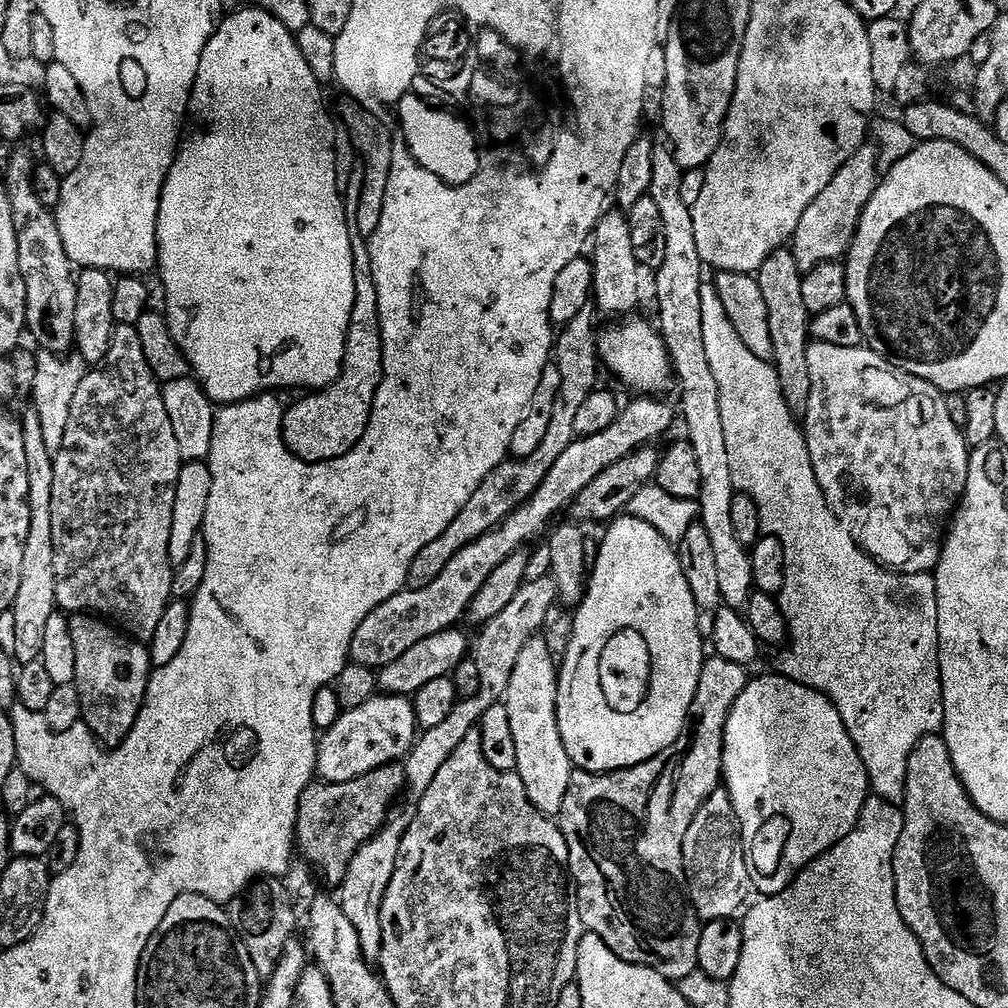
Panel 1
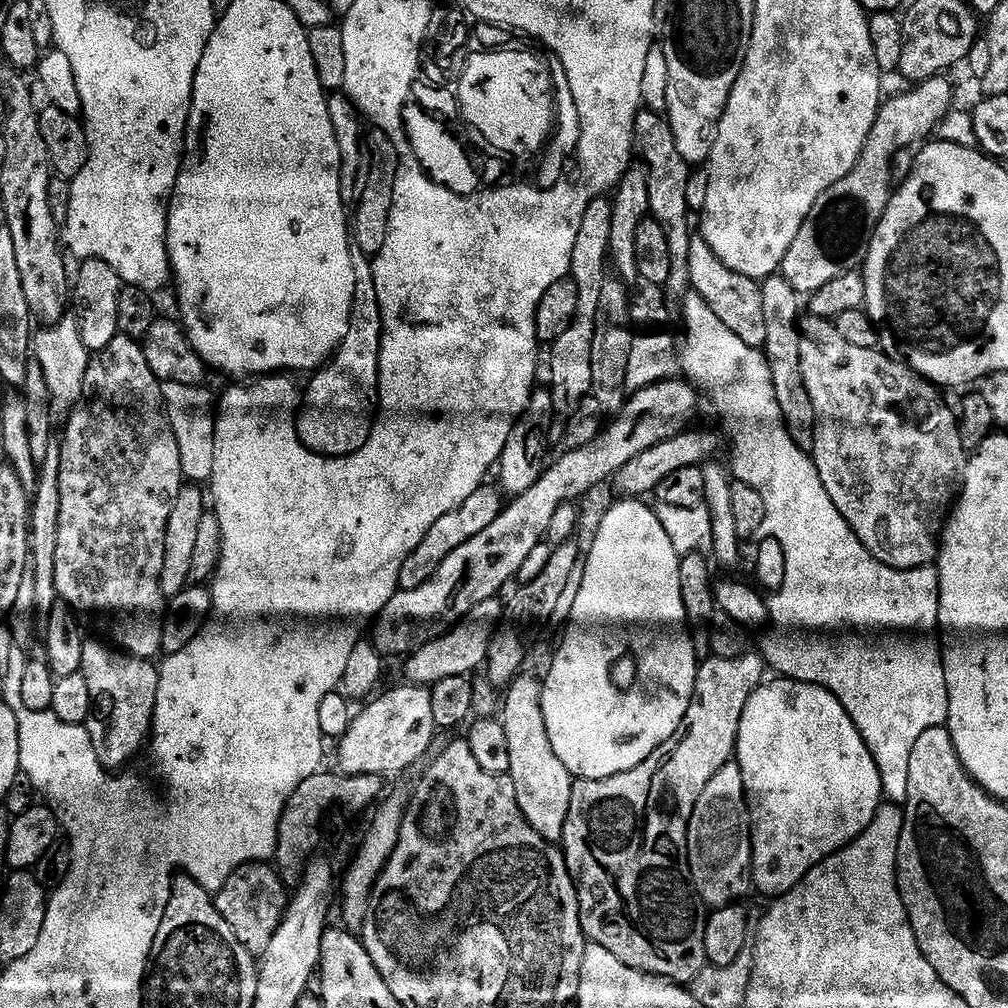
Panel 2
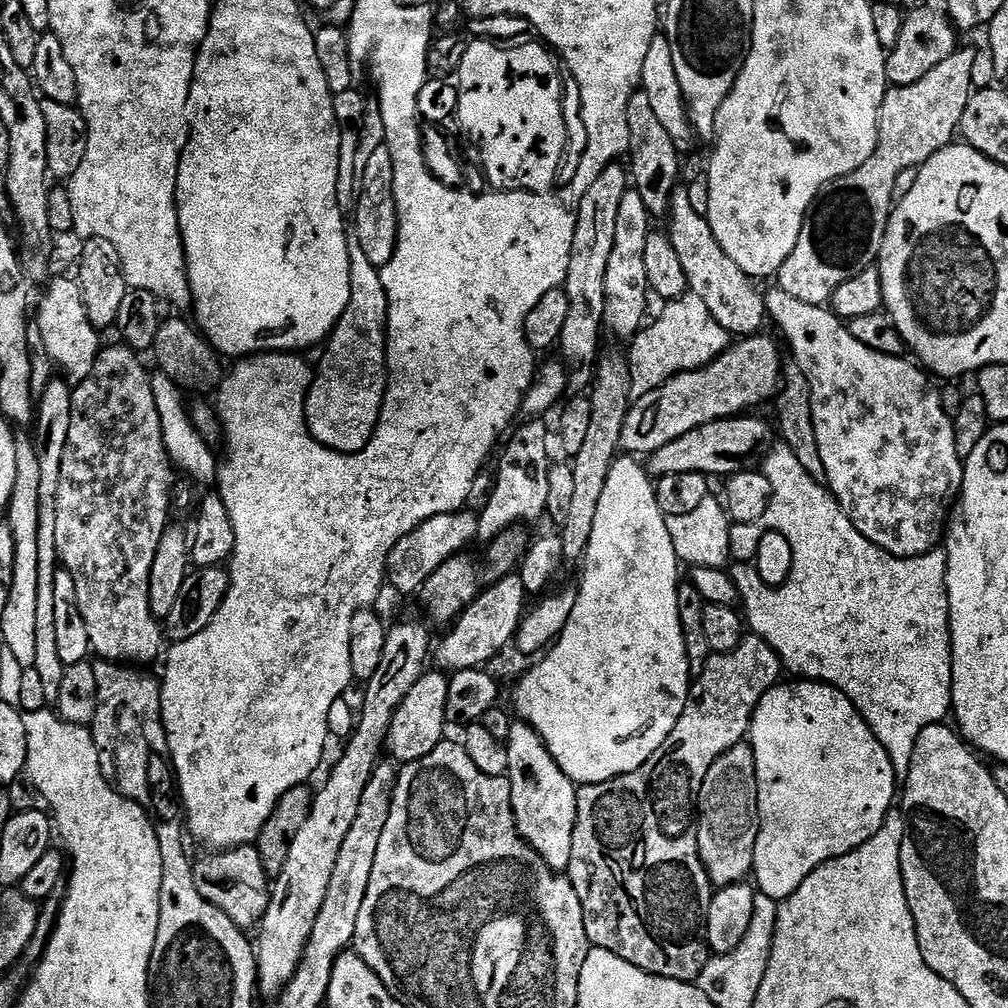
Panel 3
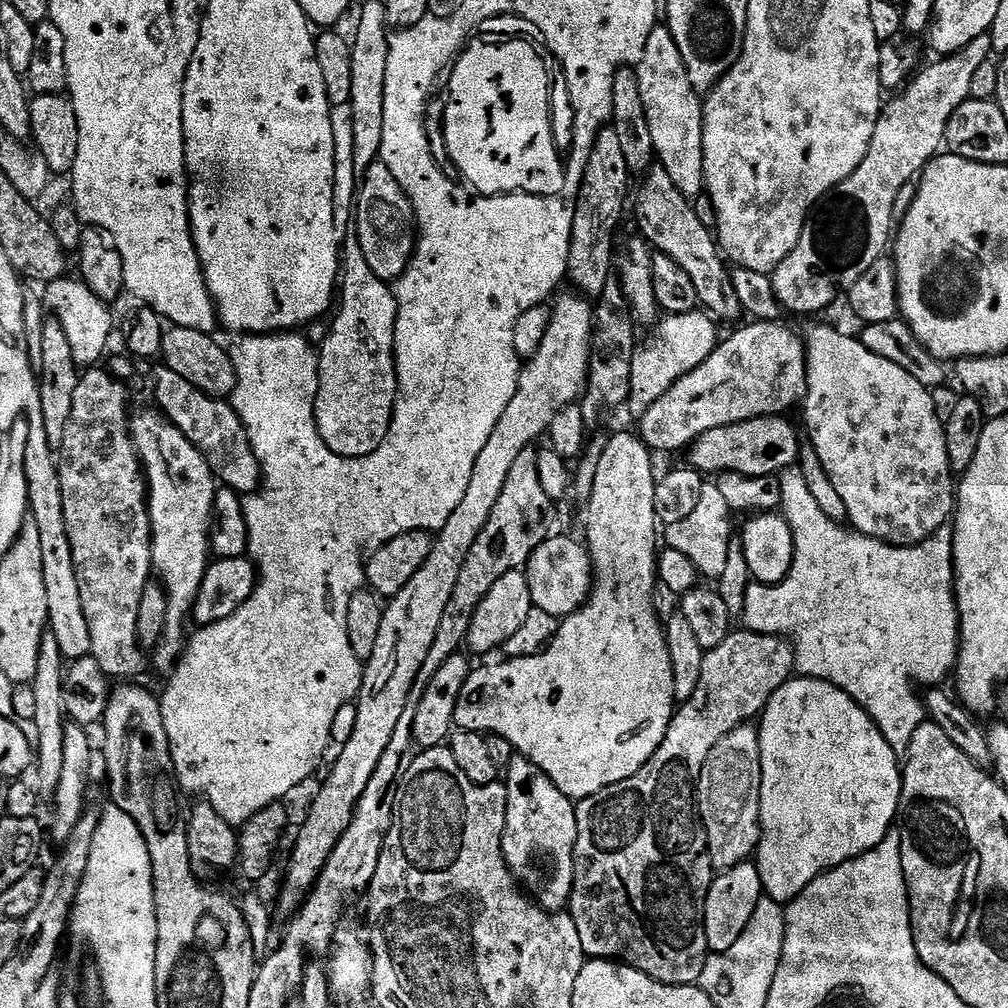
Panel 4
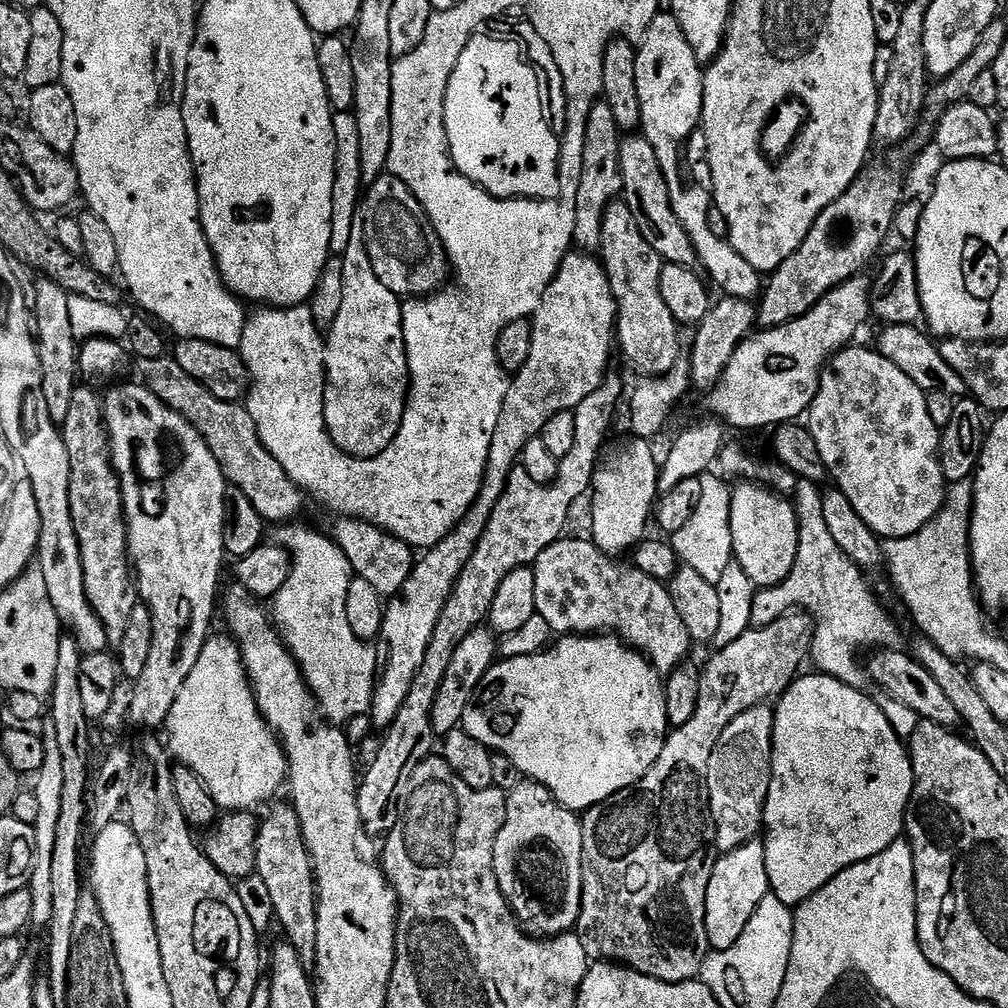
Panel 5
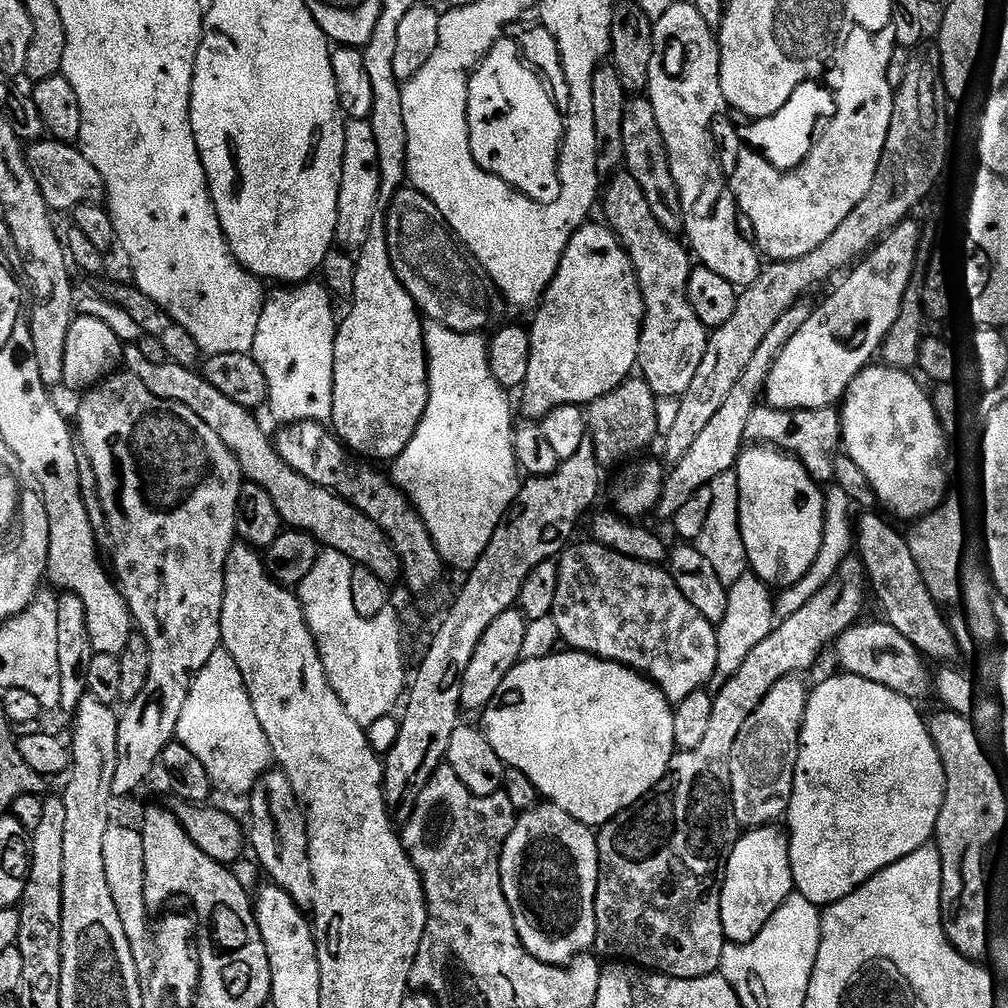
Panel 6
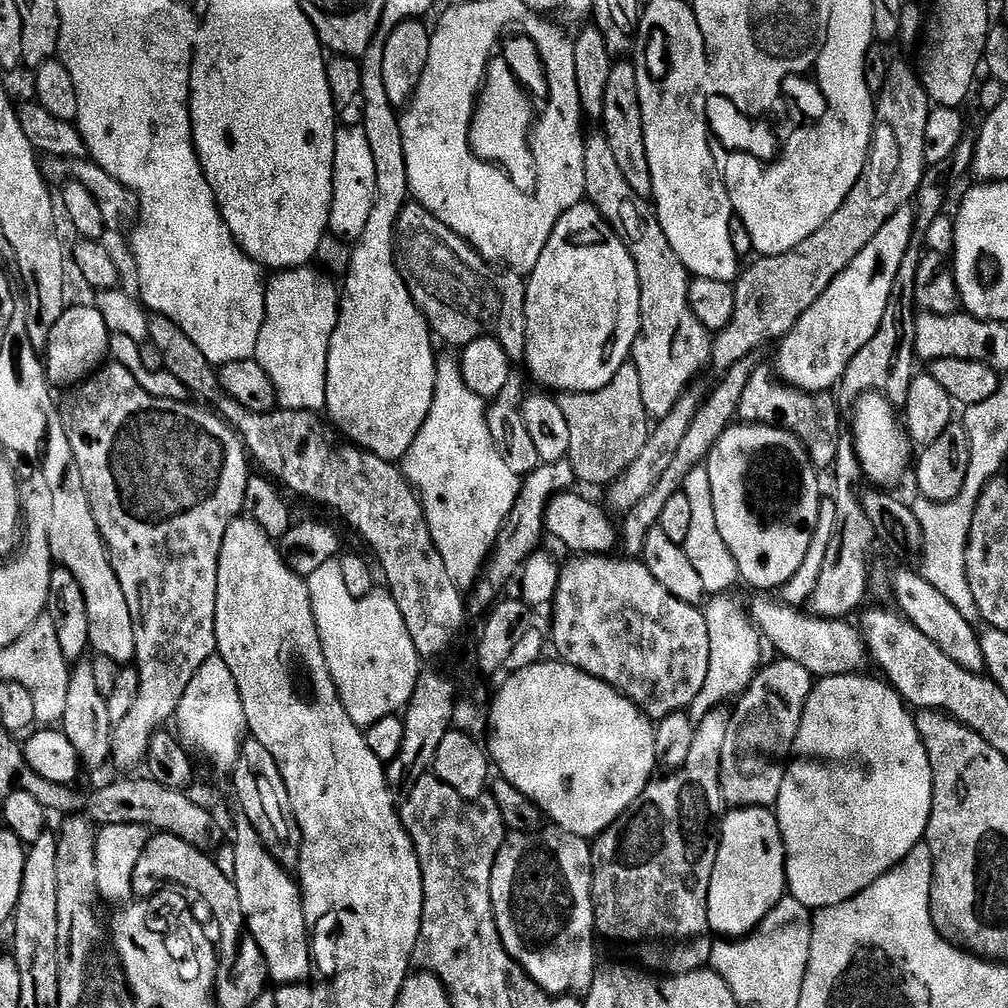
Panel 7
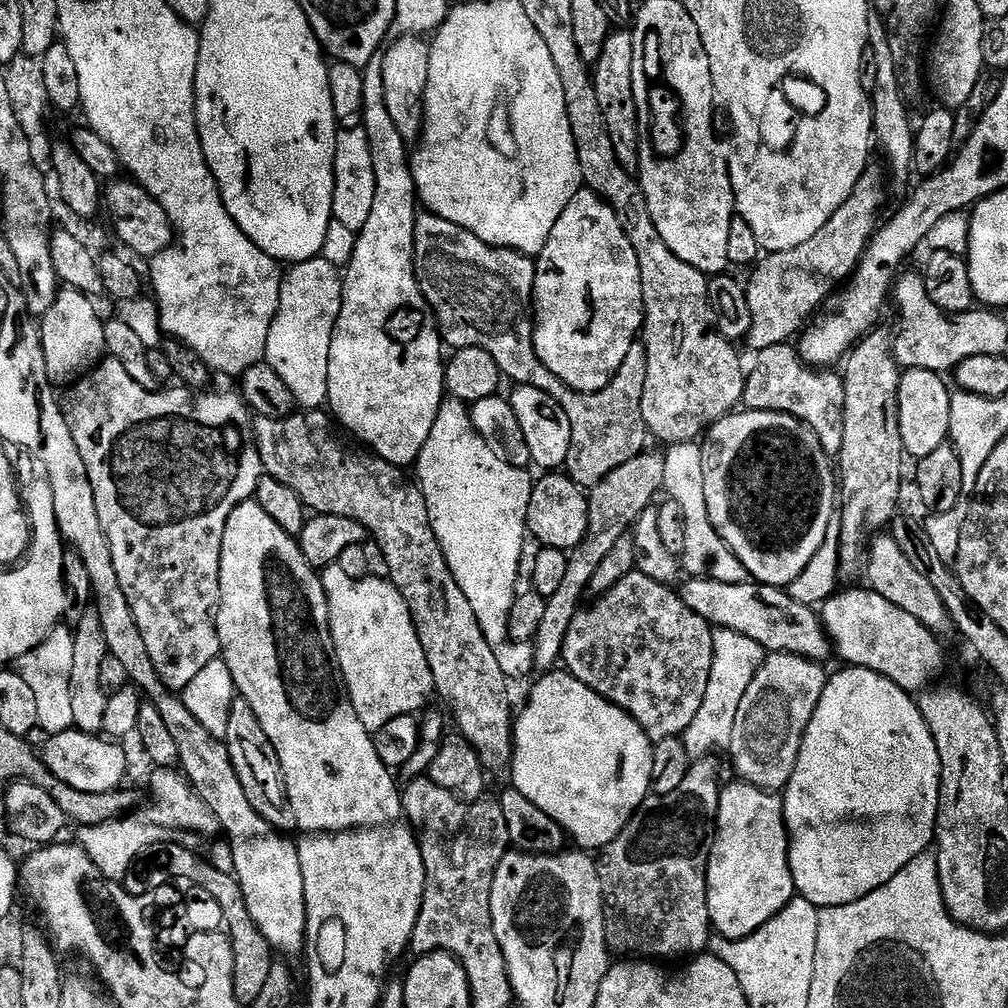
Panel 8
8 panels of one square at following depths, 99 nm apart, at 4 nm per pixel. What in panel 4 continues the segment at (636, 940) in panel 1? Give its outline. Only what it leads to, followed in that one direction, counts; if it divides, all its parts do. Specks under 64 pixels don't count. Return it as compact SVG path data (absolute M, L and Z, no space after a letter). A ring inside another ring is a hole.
M733 630L722 642L722 646L714 646L707 649L702 662L702 678L698 678L698 686L694 694L683 701L675 709L670 726L664 735L664 741L658 746L658 750L630 778L618 782L614 786L606 786L598 790L598 794L590 794L585 800L576 804L576 821L578 822L578 838L574 850L574 886L572 887L572 899L570 901L570 914L574 918L574 926L578 926L578 938L582 938L582 950L588 958L615 958L630 968L637 968L642 974L654 978L663 984L690 984L695 985L699 981L704 963L709 958L708 943L706 942L706 926L704 925L704 907L708 891L714 879L712 859L708 853L708 839L706 830L700 823L700 814L696 803L696 783L700 781L702 766L706 766L706 758L710 758L710 750L718 746L718 742L730 730L734 730L739 724L752 722L763 713L768 700L788 680L793 679L796 667L796 651L791 643L782 636L763 636L757 632L747 630Z

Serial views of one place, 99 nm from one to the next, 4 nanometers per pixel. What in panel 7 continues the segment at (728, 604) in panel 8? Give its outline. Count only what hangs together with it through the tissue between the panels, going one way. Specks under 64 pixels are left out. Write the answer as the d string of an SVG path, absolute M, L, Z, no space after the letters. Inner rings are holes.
M756 594L750 603L750 615L752 623L756 625L761 637L765 641L768 640L777 648L779 655L785 660L793 660L798 662L798 666L806 666L806 670L814 678L823 678L826 676L847 676L856 674L861 671L860 668L865 663L869 663L870 657L868 647L864 645L864 637L860 635L860 629L855 623L849 622L847 619L827 620L821 616L814 616L807 611L801 610L799 607L791 604L785 604L779 598L773 598L768 594Z

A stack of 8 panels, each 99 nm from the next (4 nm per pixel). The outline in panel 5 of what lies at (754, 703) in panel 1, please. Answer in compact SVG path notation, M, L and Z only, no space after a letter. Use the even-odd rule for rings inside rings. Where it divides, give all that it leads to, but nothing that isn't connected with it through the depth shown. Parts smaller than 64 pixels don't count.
M801 675L793 680L792 685L774 704L776 717L774 718L774 738L772 739L772 777L764 807L762 843L766 850L768 886L771 895L777 896L780 901L789 906L798 906L802 902L806 902L806 898L818 894L818 890L822 890L822 886L826 886L826 882L830 882L835 876L842 874L842 870L846 870L858 862L866 862L866 858L874 858L874 854L882 854L882 850L886 850L886 846L901 839L905 835L904 816L908 812L908 803L912 800L912 791L916 785L909 749L906 747L905 741L894 730L894 726L890 726L879 703L875 699L872 701L867 696L867 691L851 688L850 685L838 682L832 676L815 675Z

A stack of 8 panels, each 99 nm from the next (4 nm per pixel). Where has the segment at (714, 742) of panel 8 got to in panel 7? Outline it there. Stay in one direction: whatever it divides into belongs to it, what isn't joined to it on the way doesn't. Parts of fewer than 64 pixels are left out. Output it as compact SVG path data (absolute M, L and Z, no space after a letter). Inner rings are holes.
M732 594L713 595L707 601L708 608L703 609L706 630L710 630L710 670L706 674L702 690L698 690L698 698L694 698L690 709L690 715L696 722L706 718L706 714L710 714L715 708L725 707L729 702L743 696L762 664L762 637L756 625L752 623L749 609L745 605L743 608L734 597Z

